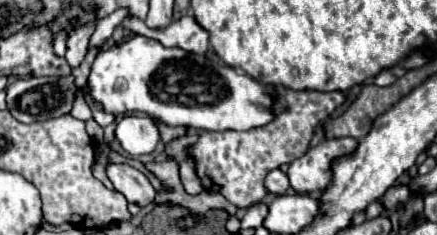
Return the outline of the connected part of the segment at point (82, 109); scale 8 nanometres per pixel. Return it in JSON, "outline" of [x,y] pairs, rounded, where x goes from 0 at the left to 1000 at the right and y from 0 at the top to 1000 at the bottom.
{"outline":[[[188,387],[178,396],[178,430],[169,430],[169,464],[165,464],[160,489],[174,498],[174,506],[188,506],[188,515],[201,515],[201,506],[211,498],[211,472],[206,472],[206,455],[201,455],[197,430],[192,430]]]}

